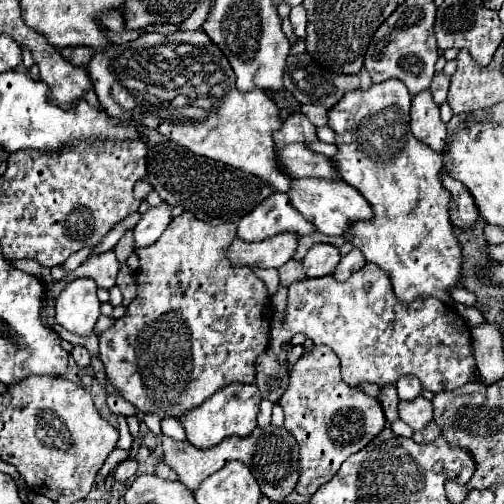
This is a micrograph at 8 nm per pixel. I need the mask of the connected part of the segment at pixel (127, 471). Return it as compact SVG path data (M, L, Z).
M126 459L126 461L122 461L122 463L116 467L116 471L114 471L114 479L116 479L118 483L126 483L126 481L136 473L136 467L138 467L136 459Z

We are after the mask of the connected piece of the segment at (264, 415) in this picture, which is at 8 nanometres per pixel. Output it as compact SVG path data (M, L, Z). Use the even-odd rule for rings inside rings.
M262 401L260 405L260 413L258 413L258 427L266 427L270 425L270 417L272 417L272 403L270 401Z

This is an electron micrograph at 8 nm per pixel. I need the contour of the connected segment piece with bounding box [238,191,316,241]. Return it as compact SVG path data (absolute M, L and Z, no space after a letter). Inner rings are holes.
M278 191L238 223L238 237L242 241L264 241L286 231L302 237L316 229L300 215L298 209L294 209L290 197Z

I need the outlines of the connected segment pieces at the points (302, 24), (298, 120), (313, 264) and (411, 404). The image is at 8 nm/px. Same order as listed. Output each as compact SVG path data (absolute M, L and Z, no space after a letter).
M302 5L292 7L292 11L290 11L288 17L290 17L292 29L296 31L296 35L298 35L300 39L304 39L304 35L306 35L306 11L304 11L304 7L302 7Z
M294 113L288 121L284 121L282 131L276 131L276 135L274 135L276 147L286 147L286 145L292 145L292 143L310 145L310 143L316 143L316 141L318 141L316 127L302 113Z
M316 243L314 247L310 247L306 257L302 259L306 277L324 277L324 275L334 273L340 259L342 255L338 247L328 245L328 243Z
M422 395L416 397L414 401L400 401L400 419L408 423L414 431L422 431L432 419L432 403L426 401Z

